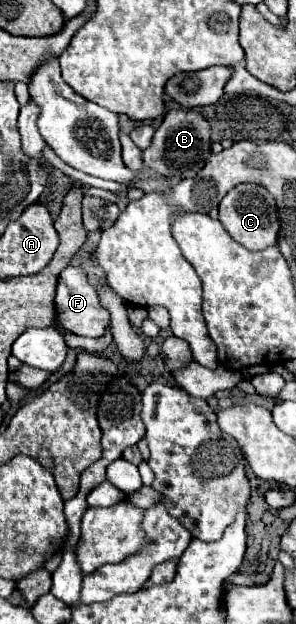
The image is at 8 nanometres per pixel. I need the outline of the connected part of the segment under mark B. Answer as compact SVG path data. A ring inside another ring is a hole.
M170 111L164 115L162 125L156 129L152 145L144 151L144 165L174 181L194 177L212 155L210 145L210 129L202 115L194 111Z

